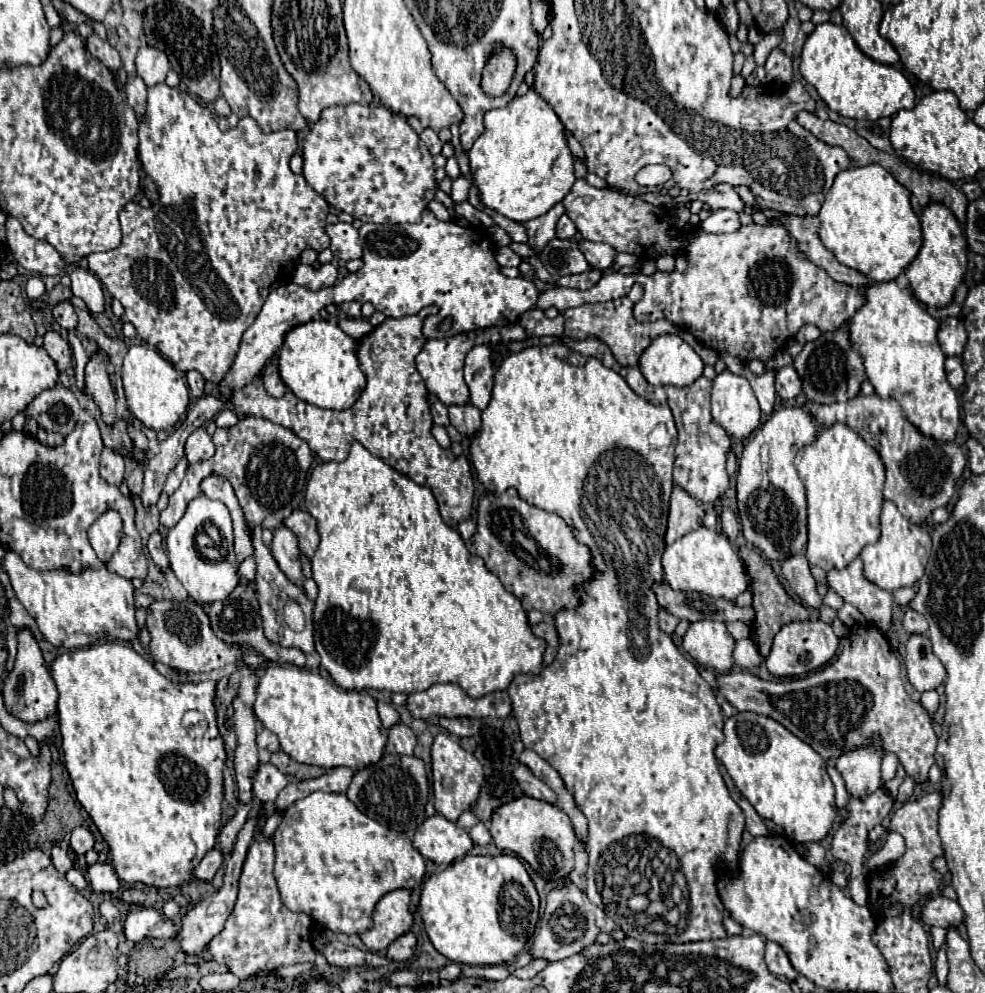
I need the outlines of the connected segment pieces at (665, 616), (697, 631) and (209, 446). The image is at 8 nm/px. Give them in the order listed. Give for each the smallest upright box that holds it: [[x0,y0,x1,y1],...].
[[658,609,678,635],[682,619,734,673],[186,427,214,463]]

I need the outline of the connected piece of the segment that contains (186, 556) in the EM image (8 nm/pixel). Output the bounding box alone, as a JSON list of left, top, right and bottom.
[166,495,238,603]

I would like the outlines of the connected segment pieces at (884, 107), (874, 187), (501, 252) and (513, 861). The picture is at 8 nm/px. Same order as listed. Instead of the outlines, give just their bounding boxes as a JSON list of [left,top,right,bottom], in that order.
[[800,25,916,121],[818,165,922,281],[495,247,522,267],[418,855,540,963]]

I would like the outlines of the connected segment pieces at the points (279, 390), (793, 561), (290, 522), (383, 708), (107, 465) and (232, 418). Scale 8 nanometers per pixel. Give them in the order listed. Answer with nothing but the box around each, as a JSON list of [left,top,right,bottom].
[[262,363,286,397],[782,555,822,609],[286,511,318,557],[378,701,400,729],[100,447,124,485],[214,409,238,427]]

